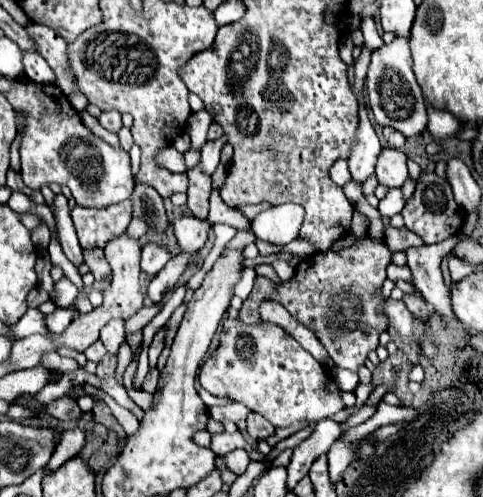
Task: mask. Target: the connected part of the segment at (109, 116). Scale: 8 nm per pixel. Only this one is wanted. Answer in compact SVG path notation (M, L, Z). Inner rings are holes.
M112 110L112 112L102 112L102 116L98 118L98 122L100 122L106 130L110 130L110 132L114 132L114 134L122 128L122 118L120 118L120 112L116 112L116 110Z

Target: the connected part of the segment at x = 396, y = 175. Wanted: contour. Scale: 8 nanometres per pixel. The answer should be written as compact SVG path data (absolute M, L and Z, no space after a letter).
M388 146L382 148L376 162L376 178L378 178L378 184L388 188L402 186L404 180L408 178L406 156L396 148L388 148Z

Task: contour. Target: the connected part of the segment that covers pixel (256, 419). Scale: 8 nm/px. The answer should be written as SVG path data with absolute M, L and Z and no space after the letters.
M248 414L246 418L246 432L254 438L254 440L260 440L260 438L268 438L274 434L274 426L262 418L260 414Z

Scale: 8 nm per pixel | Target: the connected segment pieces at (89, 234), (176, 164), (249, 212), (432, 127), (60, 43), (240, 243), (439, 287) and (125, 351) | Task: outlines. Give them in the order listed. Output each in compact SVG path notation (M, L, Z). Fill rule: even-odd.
M124 200L108 208L76 206L72 210L72 220L82 248L104 248L110 240L126 232L132 220L132 202Z
M168 146L162 152L158 152L156 158L158 158L158 164L164 166L164 168L168 168L170 172L186 172L184 156L174 146Z
M263 202L257 205L246 205L238 209L247 217L249 221L252 221L259 212L269 209L270 207L272 207L271 204Z
M428 106L428 130L432 136L436 136L436 140L440 140L454 136L460 130L460 124L456 118L452 118L452 114Z
M28 22L26 26L28 36L32 38L34 50L50 64L50 68L56 74L56 86L62 88L64 94L70 94L76 88L76 80L74 76L70 76L68 70L68 56L66 56L66 42L56 36L56 32L52 32L52 28L36 24L36 22Z
M248 228L248 230L238 230L238 234L228 242L228 246L226 248L244 248L246 244L252 244L256 240L256 236L254 236L254 232L252 232L252 228Z
M464 234L452 236L452 240L444 240L444 244L432 244L432 246L420 246L420 248L408 248L406 250L406 264L412 272L412 284L422 292L424 300L434 306L438 314L446 322L454 320L454 312L450 306L450 288L444 284L440 262L446 254L452 252L456 242L460 242Z
M127 341L123 342L118 352L118 364L116 368L119 382L122 382L122 378L120 376L122 375L122 373L124 373L125 369L132 361L132 356L133 353L129 344L127 343Z

